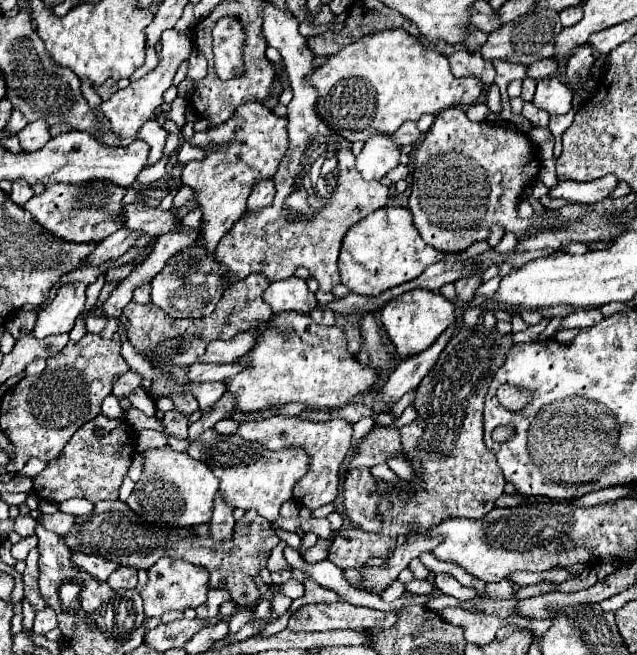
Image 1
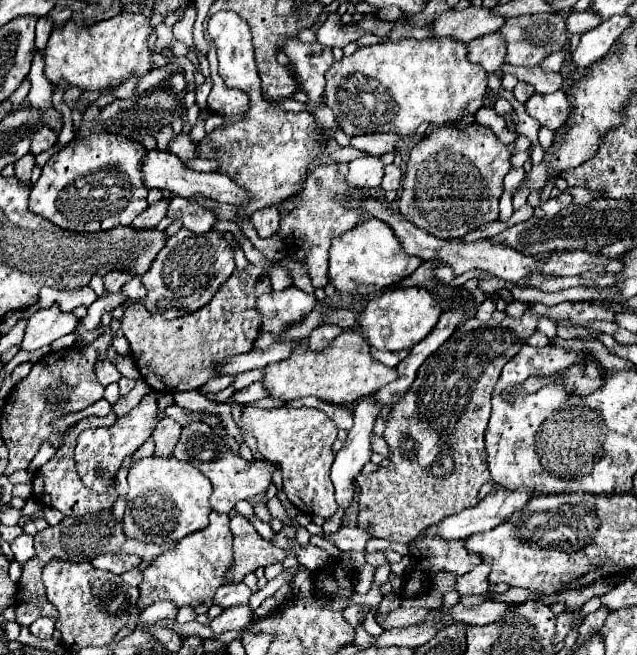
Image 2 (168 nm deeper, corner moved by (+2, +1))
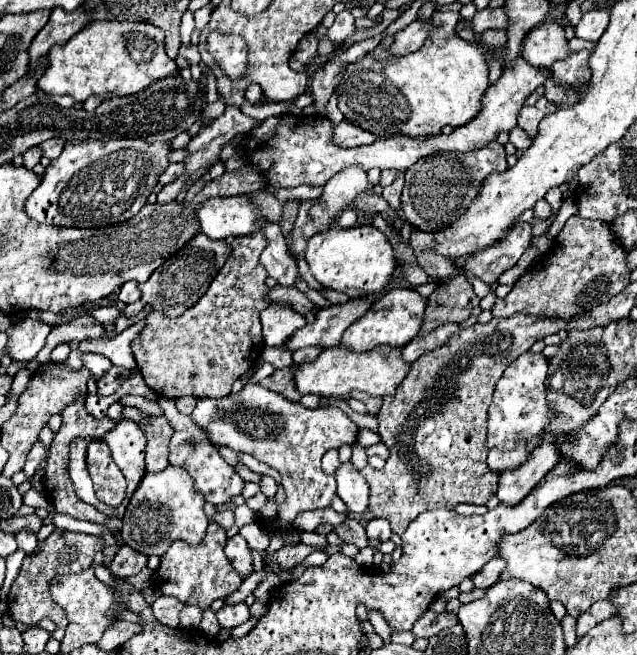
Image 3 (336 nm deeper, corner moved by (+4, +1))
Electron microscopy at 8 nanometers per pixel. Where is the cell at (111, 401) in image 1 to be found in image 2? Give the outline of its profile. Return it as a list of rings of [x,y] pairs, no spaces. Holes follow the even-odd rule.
[[[100,399],[100,401],[96,401],[94,405],[90,405],[88,409],[84,409],[80,415],[82,415],[82,419],[84,417],[88,417],[88,415],[96,415],[96,417],[106,417],[108,413],[112,411],[112,405],[106,401],[106,399]]]

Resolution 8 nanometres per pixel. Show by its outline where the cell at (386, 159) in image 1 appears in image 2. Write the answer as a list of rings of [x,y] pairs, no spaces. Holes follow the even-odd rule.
[[[364,155],[360,159],[350,161],[350,171],[348,171],[348,183],[356,187],[366,187],[366,189],[376,189],[382,181],[384,175],[384,163],[378,155]]]

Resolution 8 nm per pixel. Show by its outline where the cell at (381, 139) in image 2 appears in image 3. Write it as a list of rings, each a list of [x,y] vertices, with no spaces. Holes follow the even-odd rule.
[[[342,121],[334,127],[334,145],[338,147],[360,147],[370,141],[376,141],[376,137],[350,121]]]

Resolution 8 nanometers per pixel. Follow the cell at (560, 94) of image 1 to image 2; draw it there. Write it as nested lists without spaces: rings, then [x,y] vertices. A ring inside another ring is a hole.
[[[560,89],[556,93],[534,93],[528,101],[526,101],[526,111],[530,113],[530,117],[538,119],[540,125],[556,131],[558,127],[562,127],[568,119],[570,113],[570,105],[566,99],[566,93]]]

